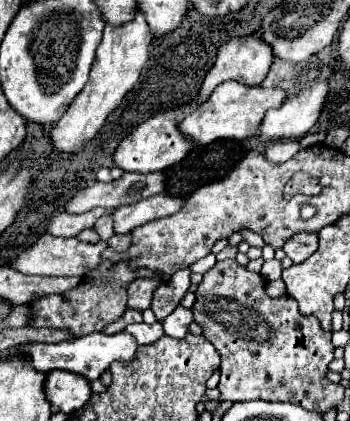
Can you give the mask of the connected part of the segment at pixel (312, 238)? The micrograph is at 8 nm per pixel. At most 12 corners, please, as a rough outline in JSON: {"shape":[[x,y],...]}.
{"shape":[[296,233],[284,243],[294,263],[318,249],[316,233]]}

